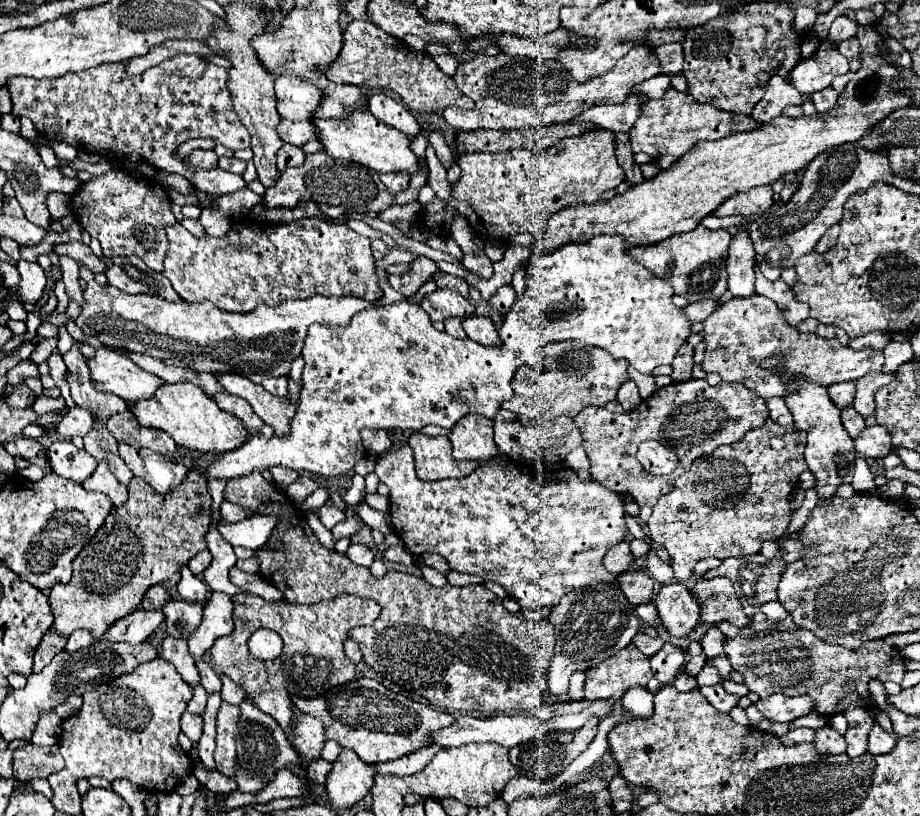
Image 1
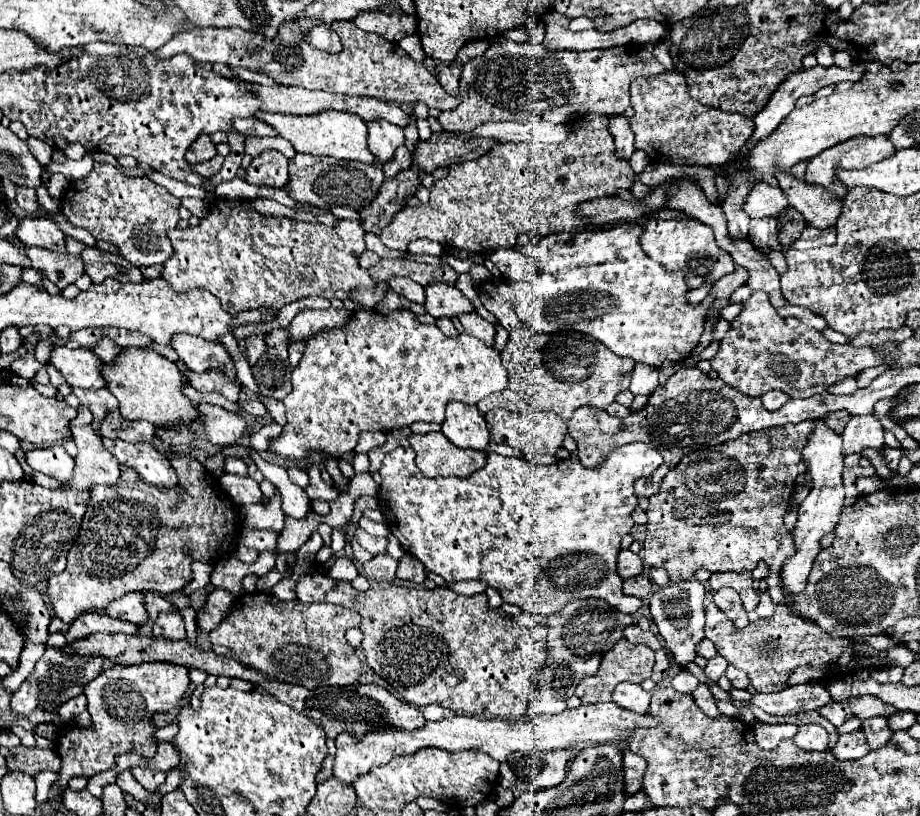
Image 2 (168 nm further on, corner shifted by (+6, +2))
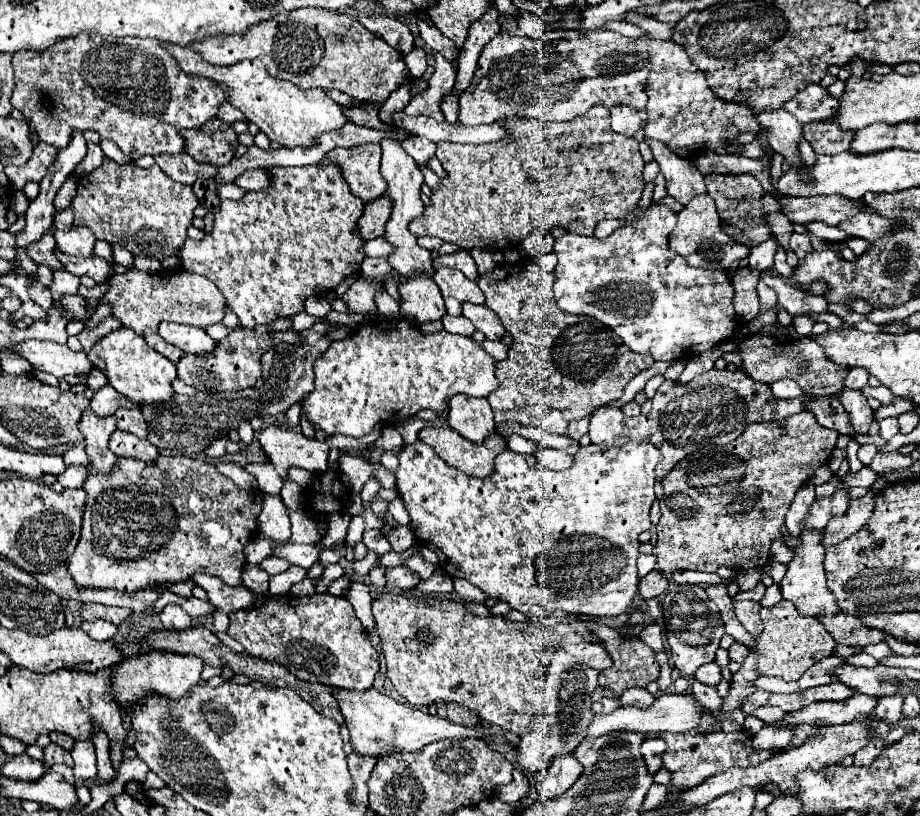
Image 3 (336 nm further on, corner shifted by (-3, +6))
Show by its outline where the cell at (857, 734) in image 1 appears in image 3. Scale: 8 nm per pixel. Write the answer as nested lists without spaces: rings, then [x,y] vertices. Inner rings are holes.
[[[869,737],[869,743],[859,749],[855,755],[853,755],[853,765],[869,765],[875,761],[875,757],[881,753],[883,749],[883,739],[881,737]]]

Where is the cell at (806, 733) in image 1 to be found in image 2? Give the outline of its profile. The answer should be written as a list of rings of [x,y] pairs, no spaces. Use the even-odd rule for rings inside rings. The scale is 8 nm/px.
[[[756,721],[752,729],[754,729],[754,739],[760,749],[774,749],[778,747],[780,741],[794,737],[798,731],[798,725],[770,725],[770,723]]]

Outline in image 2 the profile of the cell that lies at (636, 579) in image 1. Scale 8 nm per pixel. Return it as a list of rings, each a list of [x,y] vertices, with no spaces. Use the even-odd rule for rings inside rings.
[[[638,575],[638,577],[624,581],[624,593],[626,595],[632,595],[632,597],[638,597],[644,601],[650,595],[650,591],[652,591],[652,583],[646,575]]]

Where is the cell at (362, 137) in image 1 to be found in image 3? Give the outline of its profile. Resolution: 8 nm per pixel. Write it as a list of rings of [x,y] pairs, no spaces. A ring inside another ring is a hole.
[[[167,43],[169,53],[177,59],[179,67],[189,75],[203,75],[217,83],[229,85],[229,103],[241,109],[251,123],[255,123],[269,139],[281,143],[283,147],[311,147],[317,145],[317,137],[321,133],[339,131],[343,125],[347,125],[345,109],[343,105],[335,103],[329,95],[325,95],[321,89],[313,91],[301,91],[297,85],[289,81],[281,81],[271,77],[261,61],[257,59],[245,59],[229,67],[219,67],[209,61],[203,61],[193,49],[187,47],[175,47]]]

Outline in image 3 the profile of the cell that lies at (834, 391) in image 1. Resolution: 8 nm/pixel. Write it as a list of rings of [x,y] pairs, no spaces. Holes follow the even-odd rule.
[[[849,369],[845,387],[847,389],[863,389],[867,385],[867,379],[869,379],[869,373],[865,373],[865,369]]]

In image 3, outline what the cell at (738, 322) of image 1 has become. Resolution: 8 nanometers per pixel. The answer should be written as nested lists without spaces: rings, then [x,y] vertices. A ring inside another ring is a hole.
[[[773,323],[767,327],[765,333],[753,333],[739,343],[737,353],[743,359],[743,365],[737,369],[743,371],[747,377],[767,385],[779,379],[793,379],[803,389],[803,393],[809,393],[813,397],[827,397],[829,393],[841,391],[843,379],[849,371],[847,367],[835,365],[813,335],[799,335],[793,325],[781,327],[779,323]]]

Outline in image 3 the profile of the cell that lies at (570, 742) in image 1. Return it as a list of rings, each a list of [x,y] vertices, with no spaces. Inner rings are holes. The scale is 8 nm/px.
[[[573,755],[553,757],[549,771],[539,787],[539,793],[537,793],[539,799],[553,799],[565,793],[581,773],[583,773],[583,765]]]

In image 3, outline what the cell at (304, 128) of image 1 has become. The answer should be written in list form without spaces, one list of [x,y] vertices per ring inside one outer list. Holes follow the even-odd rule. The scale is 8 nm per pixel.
[[[227,103],[227,105],[221,105],[221,109],[219,109],[219,113],[217,113],[217,117],[221,119],[221,121],[225,121],[225,123],[235,123],[235,121],[245,121],[245,123],[249,123],[249,119],[237,109],[237,107],[233,107],[231,103]]]

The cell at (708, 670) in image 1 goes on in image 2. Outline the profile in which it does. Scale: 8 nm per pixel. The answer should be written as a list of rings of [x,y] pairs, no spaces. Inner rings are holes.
[[[716,655],[716,657],[712,657],[712,659],[708,661],[708,665],[704,667],[704,671],[706,671],[706,675],[708,675],[712,681],[716,681],[716,679],[726,671],[726,667],[728,667],[728,663],[724,661],[724,657]]]

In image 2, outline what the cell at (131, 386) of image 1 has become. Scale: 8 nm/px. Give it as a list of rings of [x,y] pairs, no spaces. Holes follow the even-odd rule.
[[[54,347],[48,363],[54,365],[64,375],[70,387],[82,387],[82,389],[106,387],[106,381],[100,375],[102,361],[88,349]]]

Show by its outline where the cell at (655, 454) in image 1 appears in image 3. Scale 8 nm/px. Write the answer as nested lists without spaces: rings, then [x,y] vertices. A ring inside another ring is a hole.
[[[417,441],[413,445],[407,445],[399,453],[399,467],[397,467],[397,495],[403,499],[403,505],[411,517],[409,529],[415,535],[415,541],[433,549],[439,557],[439,567],[451,575],[451,577],[465,577],[469,583],[477,585],[481,591],[485,591],[489,597],[495,597],[499,601],[509,603],[513,609],[525,613],[525,615],[535,615],[539,617],[539,607],[547,611],[557,611],[563,609],[567,613],[579,613],[579,615],[597,615],[597,617],[609,617],[609,615],[621,615],[633,607],[635,595],[637,595],[637,567],[635,559],[639,555],[639,533],[647,531],[651,527],[649,521],[649,509],[655,499],[653,493],[653,483],[655,483],[655,465],[661,461],[661,451],[657,445],[649,441],[629,441],[625,445],[617,445],[611,449],[597,449],[597,447],[585,447],[575,455],[575,461],[569,469],[565,471],[551,471],[539,465],[535,455],[521,455],[513,451],[503,451],[495,459],[495,473],[485,479],[469,477],[449,465],[445,465],[435,451],[425,445],[423,441]],[[541,559],[541,581],[537,579],[537,561]]]

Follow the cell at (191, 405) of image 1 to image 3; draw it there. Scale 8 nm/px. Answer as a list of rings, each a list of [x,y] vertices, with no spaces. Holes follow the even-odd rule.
[[[125,327],[113,331],[107,337],[103,337],[101,341],[97,341],[87,355],[89,355],[91,363],[107,375],[109,385],[113,385],[123,397],[137,403],[139,407],[151,405],[151,403],[165,403],[175,395],[175,391],[173,391],[173,381],[177,377],[175,365],[167,357],[163,357],[161,353],[151,349],[141,335],[137,335]]]

